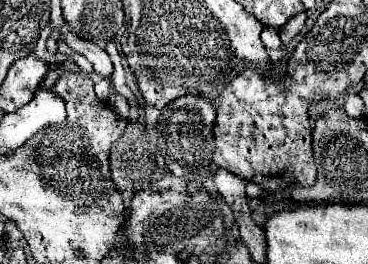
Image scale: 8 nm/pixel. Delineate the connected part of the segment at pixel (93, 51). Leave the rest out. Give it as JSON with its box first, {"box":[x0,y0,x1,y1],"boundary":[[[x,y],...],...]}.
{"box":[61,22,113,78],"boundary":[[[65,22],[63,28],[61,28],[61,36],[63,36],[63,40],[65,40],[75,52],[83,54],[83,56],[93,64],[93,70],[95,70],[99,76],[103,76],[103,78],[109,78],[109,76],[111,76],[113,64],[111,64],[111,60],[109,60],[109,56],[107,56],[105,50],[101,50],[99,46],[95,46],[95,44],[89,42],[89,40],[77,36],[67,22]]]}

